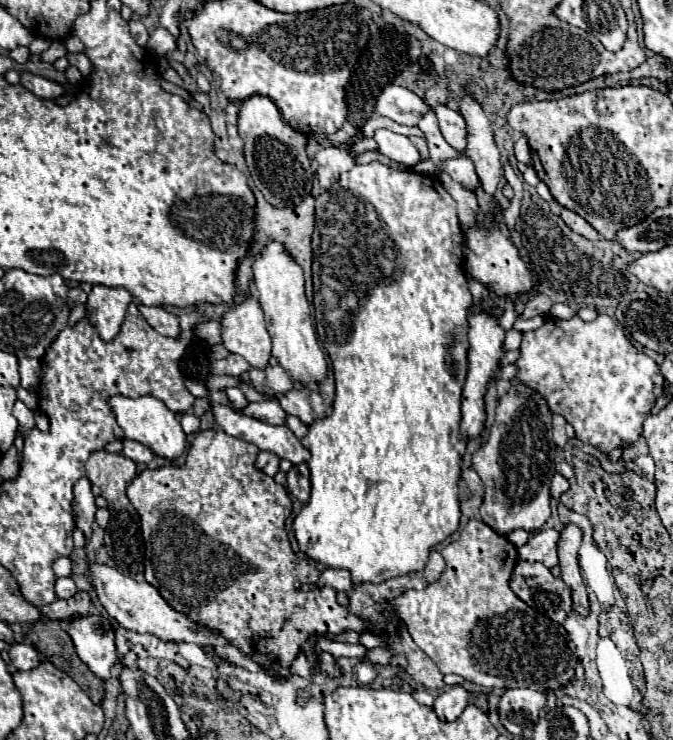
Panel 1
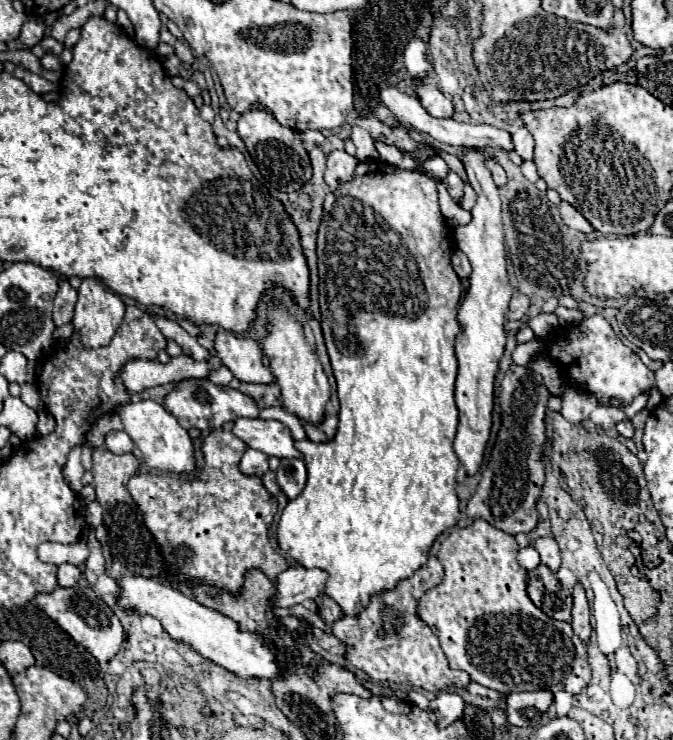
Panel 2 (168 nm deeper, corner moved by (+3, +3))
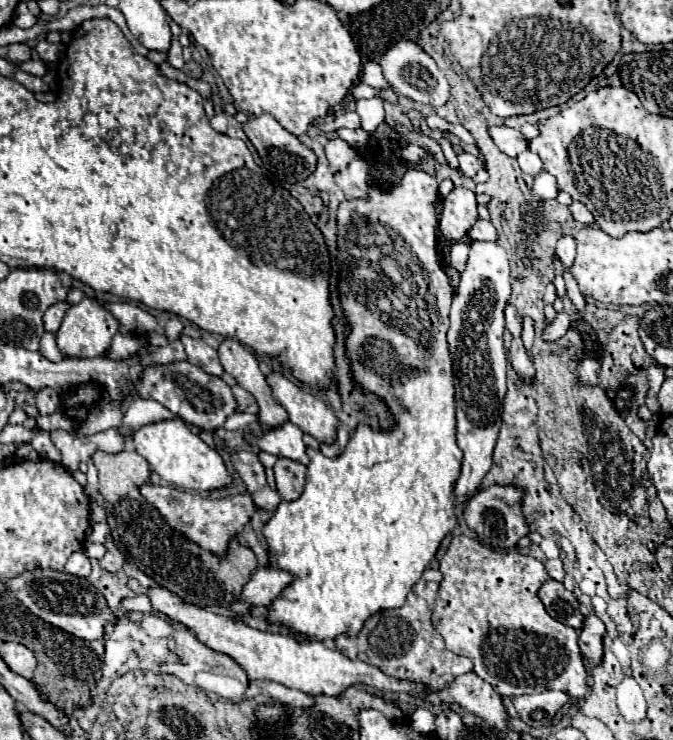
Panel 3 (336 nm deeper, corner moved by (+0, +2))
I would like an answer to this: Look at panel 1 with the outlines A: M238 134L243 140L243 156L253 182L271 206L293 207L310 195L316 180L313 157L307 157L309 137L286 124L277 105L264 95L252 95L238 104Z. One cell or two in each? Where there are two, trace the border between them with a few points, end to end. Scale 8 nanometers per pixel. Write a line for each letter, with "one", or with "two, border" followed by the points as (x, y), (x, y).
A: one

